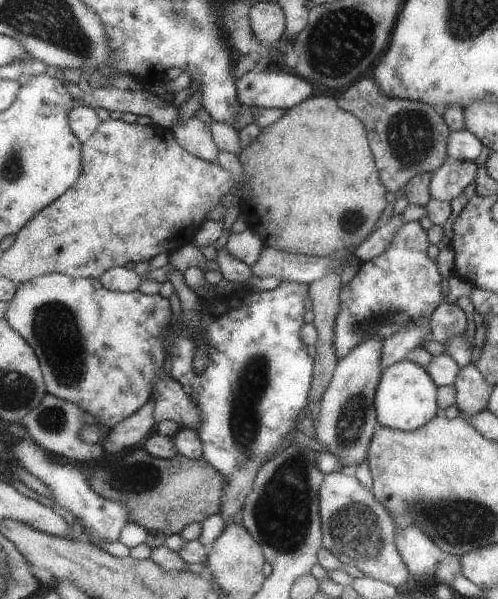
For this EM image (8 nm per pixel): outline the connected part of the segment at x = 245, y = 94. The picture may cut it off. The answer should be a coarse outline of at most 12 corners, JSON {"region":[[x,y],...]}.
{"region":[[260,70],[235,81],[250,107],[287,111],[319,91],[286,72]]}

